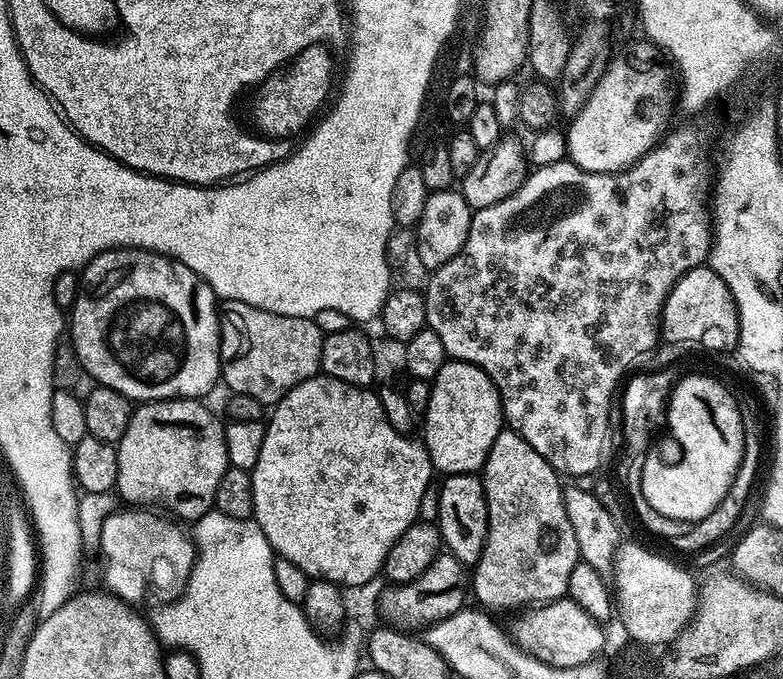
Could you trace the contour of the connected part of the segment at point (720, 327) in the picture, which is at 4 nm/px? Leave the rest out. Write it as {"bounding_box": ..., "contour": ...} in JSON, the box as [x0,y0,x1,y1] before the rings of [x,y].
{"bounding_box":[660,266,740,352],"contour":[[[710,266],[691,268],[670,290],[660,314],[660,330],[669,344],[701,344],[712,352],[735,349],[740,342],[740,315],[728,284]]]}

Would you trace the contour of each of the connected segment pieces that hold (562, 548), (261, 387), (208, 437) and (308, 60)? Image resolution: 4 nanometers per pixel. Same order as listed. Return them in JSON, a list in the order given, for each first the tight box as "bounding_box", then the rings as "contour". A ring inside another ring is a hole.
[{"bounding_box":[470,430,581,608],"contour":[[[505,430],[494,438],[494,446],[490,446],[490,454],[486,458],[484,468],[486,475],[486,502],[488,503],[488,537],[480,560],[474,566],[470,576],[470,588],[476,591],[483,607],[510,608],[514,604],[523,606],[539,606],[545,602],[558,600],[568,595],[570,570],[581,563],[578,550],[578,538],[574,538],[574,529],[570,527],[570,518],[566,518],[564,505],[564,488],[560,484],[561,477],[555,468],[526,442],[517,432]]]},{"bounding_box":[222,300,325,406],"contour":[[[237,300],[223,301],[222,308],[240,323],[248,339],[244,353],[223,365],[222,380],[228,383],[229,393],[258,398],[260,404],[274,406],[294,386],[306,382],[321,371],[325,333],[320,331],[315,319],[274,314]]]},{"bounding_box":[115,398,229,522],"contour":[[[177,398],[175,400],[153,400],[144,402],[133,411],[130,418],[130,426],[126,426],[126,434],[122,434],[119,444],[116,445],[118,454],[118,478],[116,479],[115,491],[121,501],[129,500],[132,504],[161,504],[164,508],[169,508],[176,516],[181,516],[184,520],[195,522],[200,517],[213,511],[218,494],[218,482],[222,482],[222,474],[226,474],[229,468],[228,455],[226,454],[226,438],[224,437],[225,425],[220,424],[220,420],[210,409],[196,398]]]},{"bounding_box":[252,44,332,138],"contour":[[[324,44],[306,46],[287,66],[260,81],[252,100],[252,120],[257,133],[268,138],[284,138],[280,136],[303,133],[313,123],[312,115],[323,106],[332,88],[332,56],[326,49]]]}]

